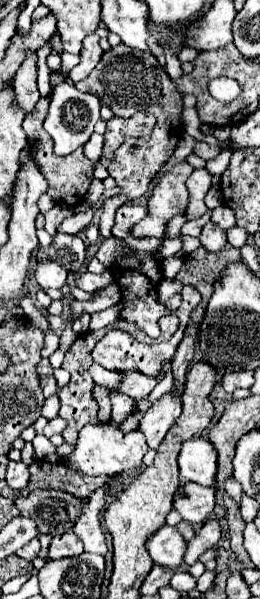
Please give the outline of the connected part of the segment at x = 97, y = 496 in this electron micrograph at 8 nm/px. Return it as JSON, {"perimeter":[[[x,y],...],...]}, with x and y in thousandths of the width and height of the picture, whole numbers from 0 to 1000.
{"perimeter":[[[427,796],[423,803],[400,811],[385,813],[377,818],[362,820],[346,835],[331,838],[331,845],[315,848],[315,858],[300,861],[300,871],[285,875],[285,891],[323,905],[323,922],[362,922],[362,925],[408,925],[408,895],[400,895],[400,885],[385,878],[385,851],[404,850],[408,836],[404,828],[415,820],[419,810],[442,803],[442,796]]]}

